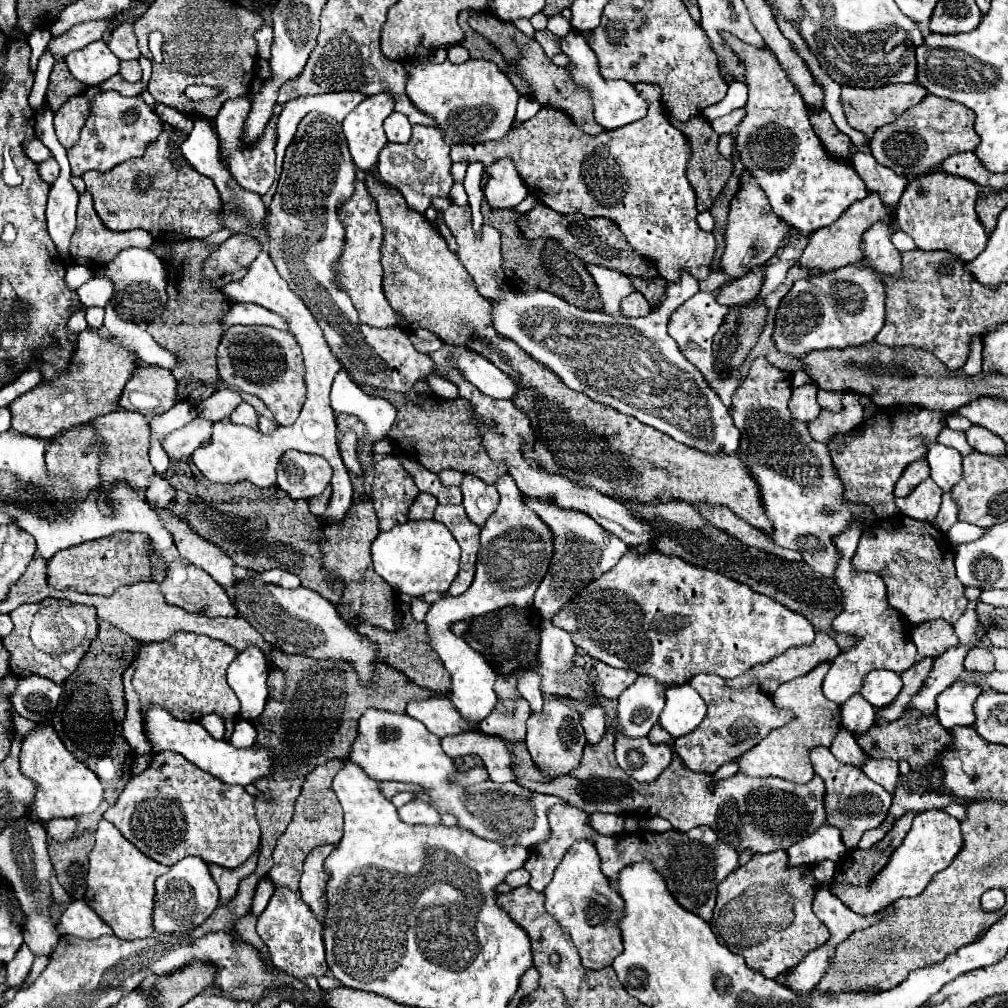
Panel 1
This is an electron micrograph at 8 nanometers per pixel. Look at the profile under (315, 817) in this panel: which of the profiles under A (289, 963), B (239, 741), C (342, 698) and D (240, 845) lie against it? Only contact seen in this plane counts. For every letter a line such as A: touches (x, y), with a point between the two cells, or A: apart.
A: touches (288, 888)
B: apart
C: touches (294, 809)
D: apart

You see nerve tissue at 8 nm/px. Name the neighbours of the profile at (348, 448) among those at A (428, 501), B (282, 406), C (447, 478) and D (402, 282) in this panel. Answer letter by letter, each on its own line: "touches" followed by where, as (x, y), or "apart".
A: apart
B: apart
C: apart
D: apart

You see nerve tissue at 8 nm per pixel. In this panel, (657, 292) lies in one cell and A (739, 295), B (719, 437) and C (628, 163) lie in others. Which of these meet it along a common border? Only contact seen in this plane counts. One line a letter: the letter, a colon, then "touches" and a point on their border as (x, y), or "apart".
A: apart
B: touches (663, 298)
C: touches (664, 278)

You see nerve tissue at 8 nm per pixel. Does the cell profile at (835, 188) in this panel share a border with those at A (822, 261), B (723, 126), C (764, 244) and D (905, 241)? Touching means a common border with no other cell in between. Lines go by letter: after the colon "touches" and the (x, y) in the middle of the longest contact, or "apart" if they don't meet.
A: touches (840, 215)
B: touches (740, 120)
C: touches (769, 202)
D: apart

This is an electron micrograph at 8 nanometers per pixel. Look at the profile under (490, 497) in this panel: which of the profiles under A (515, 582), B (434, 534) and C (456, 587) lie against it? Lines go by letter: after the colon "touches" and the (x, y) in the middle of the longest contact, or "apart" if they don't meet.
A: touches (496, 505)
B: apart
C: touches (468, 517)

